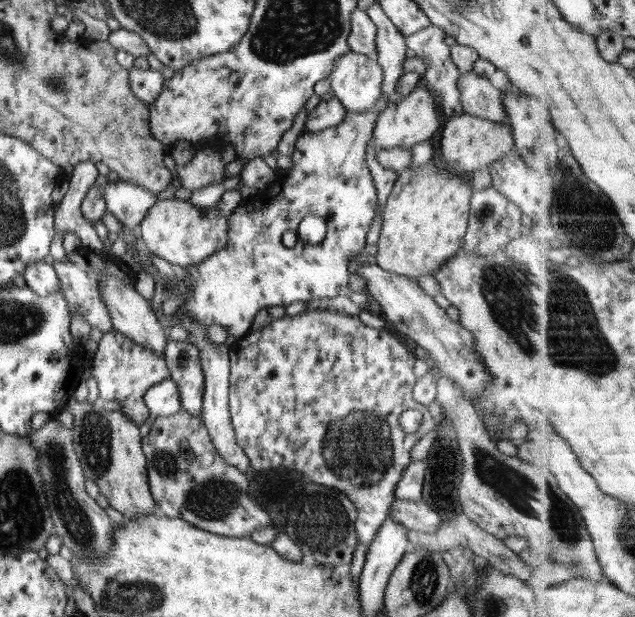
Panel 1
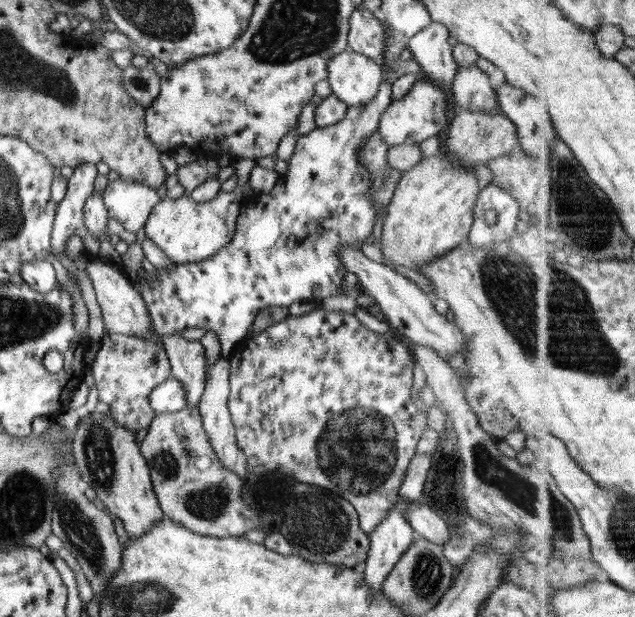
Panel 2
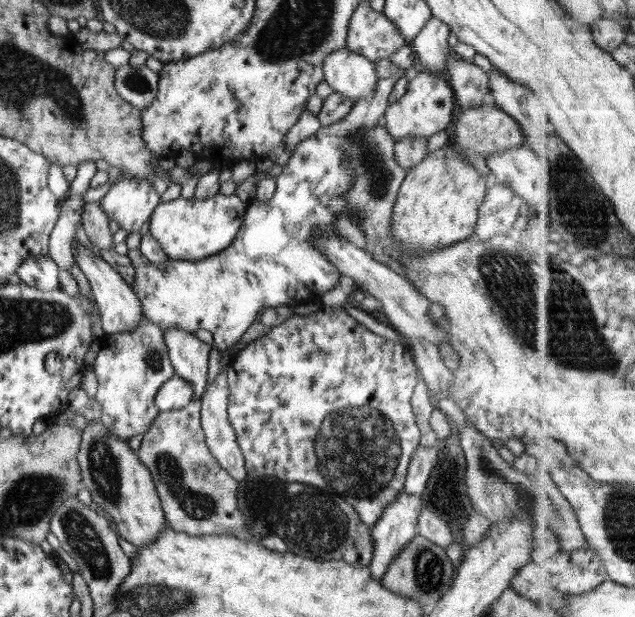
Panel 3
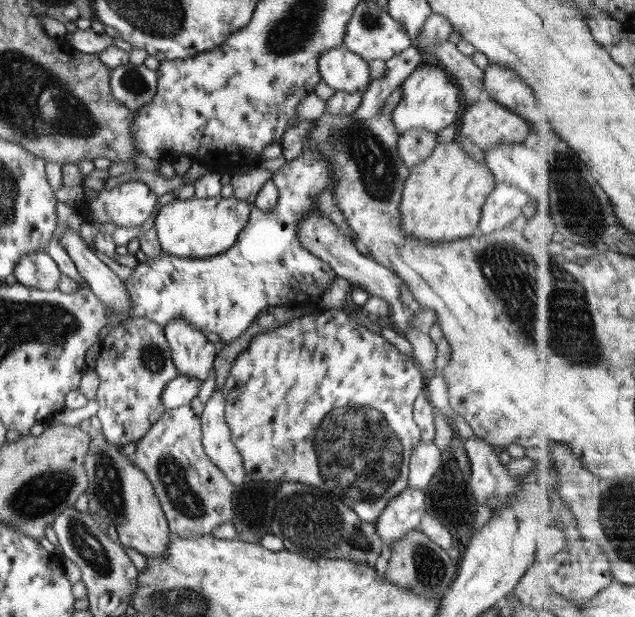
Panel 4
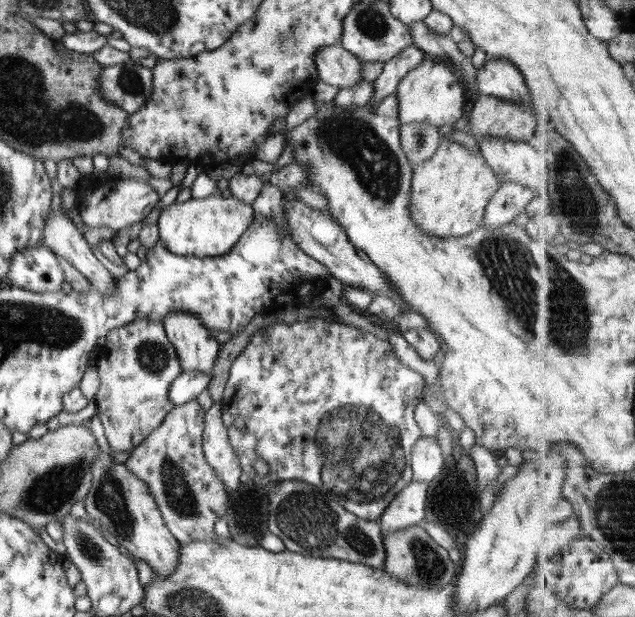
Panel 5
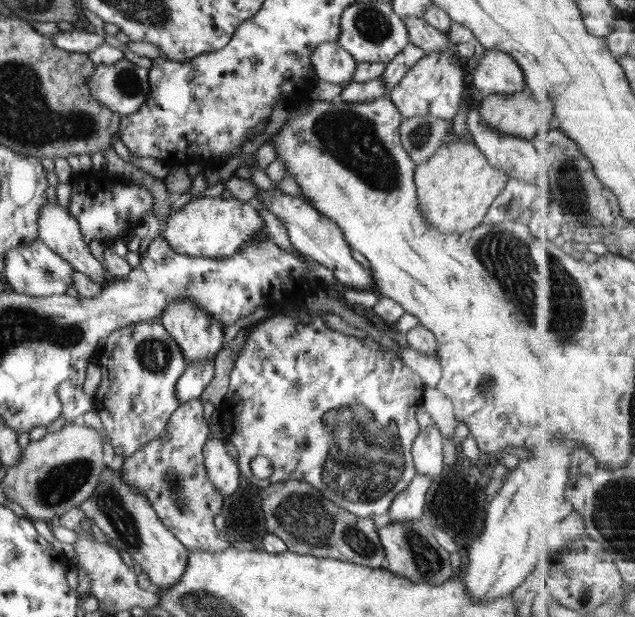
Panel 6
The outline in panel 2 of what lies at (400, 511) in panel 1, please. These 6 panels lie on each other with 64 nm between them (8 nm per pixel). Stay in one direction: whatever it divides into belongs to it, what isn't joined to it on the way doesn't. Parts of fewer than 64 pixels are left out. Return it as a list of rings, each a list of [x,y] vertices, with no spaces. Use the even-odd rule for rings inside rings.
[[[415,501],[409,506],[407,512],[408,524],[426,540],[436,542],[442,546],[449,540],[448,525],[446,522],[428,506]]]

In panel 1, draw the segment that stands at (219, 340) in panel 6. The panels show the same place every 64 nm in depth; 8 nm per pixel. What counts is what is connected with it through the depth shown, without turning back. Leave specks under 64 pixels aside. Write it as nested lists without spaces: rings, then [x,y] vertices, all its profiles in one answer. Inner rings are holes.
[[[168,339],[163,354],[169,378],[179,390],[181,408],[192,416],[202,416],[205,376],[198,347],[188,341]]]

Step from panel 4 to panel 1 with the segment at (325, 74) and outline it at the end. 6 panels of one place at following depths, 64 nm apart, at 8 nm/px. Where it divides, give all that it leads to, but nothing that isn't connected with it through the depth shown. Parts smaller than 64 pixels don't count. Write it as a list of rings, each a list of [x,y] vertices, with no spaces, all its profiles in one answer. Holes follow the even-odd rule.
[[[352,52],[339,56],[329,76],[331,89],[350,112],[372,110],[383,95],[383,70],[376,58]]]

